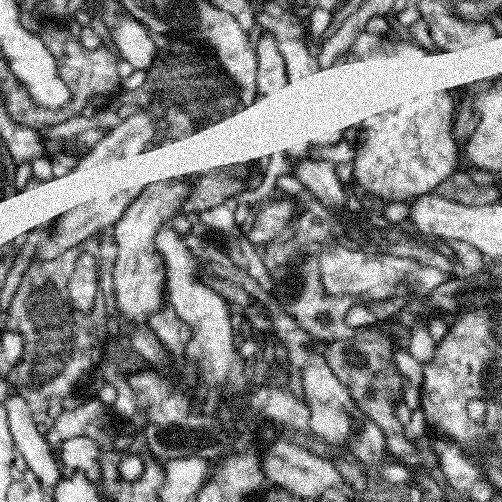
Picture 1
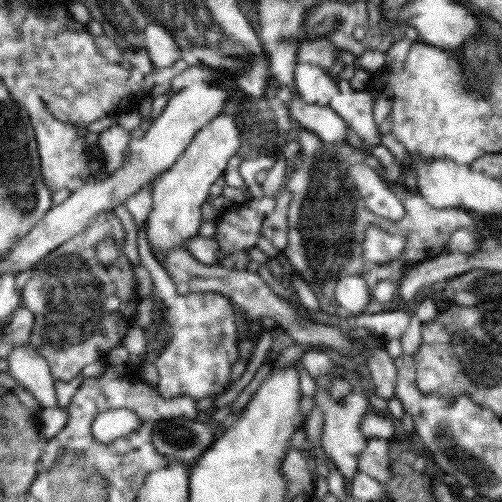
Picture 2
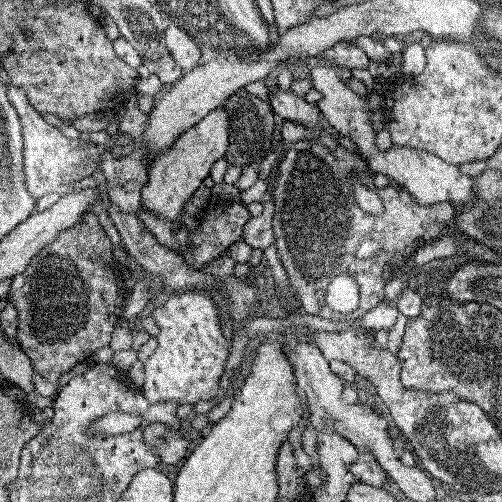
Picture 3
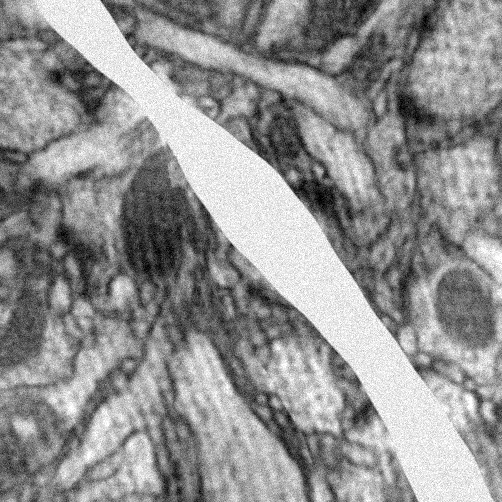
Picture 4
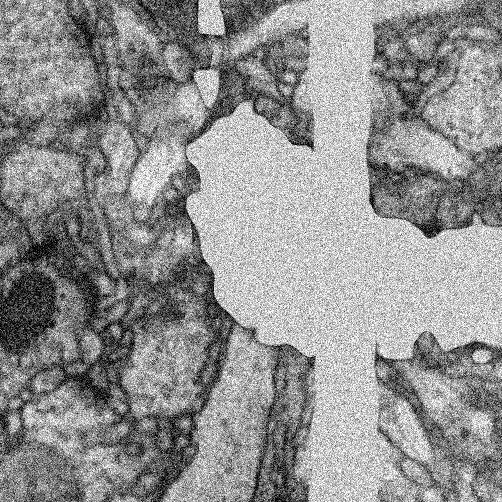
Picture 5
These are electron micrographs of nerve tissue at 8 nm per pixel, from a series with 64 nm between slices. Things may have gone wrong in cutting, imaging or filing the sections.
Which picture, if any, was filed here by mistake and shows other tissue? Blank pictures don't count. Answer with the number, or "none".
none

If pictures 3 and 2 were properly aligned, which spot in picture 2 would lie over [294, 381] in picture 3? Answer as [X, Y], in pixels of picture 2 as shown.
[308, 380]

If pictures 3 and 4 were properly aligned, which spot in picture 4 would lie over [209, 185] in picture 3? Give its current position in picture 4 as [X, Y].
[326, 185]

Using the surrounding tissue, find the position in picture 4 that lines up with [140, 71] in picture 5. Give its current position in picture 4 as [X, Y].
[371, 63]

